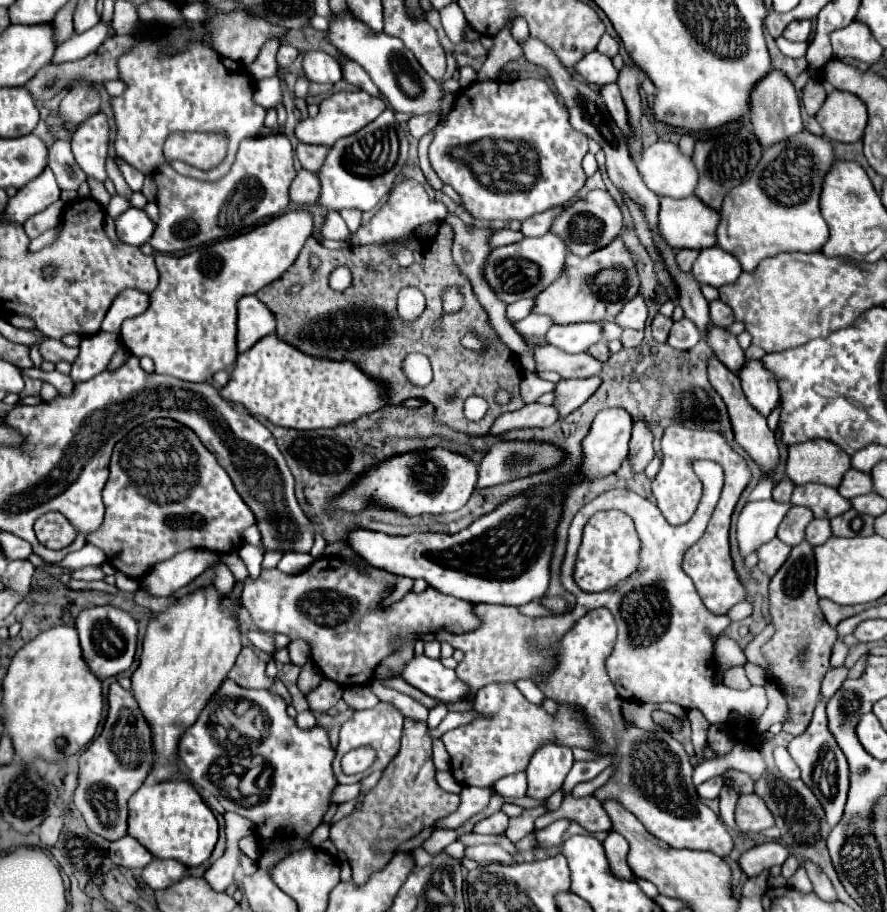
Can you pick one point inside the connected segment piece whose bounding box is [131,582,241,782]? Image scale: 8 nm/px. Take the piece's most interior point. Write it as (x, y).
(188, 650)

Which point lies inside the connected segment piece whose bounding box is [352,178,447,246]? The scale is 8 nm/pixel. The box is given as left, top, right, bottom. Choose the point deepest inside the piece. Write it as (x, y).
(409, 206)

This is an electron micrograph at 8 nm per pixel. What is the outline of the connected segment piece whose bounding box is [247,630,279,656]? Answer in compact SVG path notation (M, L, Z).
M249 630L249 632L247 632L247 638L251 640L251 644L253 644L255 648L259 648L259 650L271 654L271 656L279 650L279 648L275 646L275 640L273 640L271 634L265 634L265 632L259 632L259 630Z

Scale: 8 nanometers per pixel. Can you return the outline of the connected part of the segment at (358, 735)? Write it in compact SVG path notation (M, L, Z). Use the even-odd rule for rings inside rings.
M379 702L379 704L377 704L375 708L371 708L371 710L355 712L355 714L343 724L343 728L341 728L341 736L339 736L339 744L337 744L337 748L335 748L333 774L335 774L337 782L339 782L339 784L353 784L353 782L363 780L365 776L369 776L369 774L375 772L375 770L383 770L383 768L385 768L385 766L397 756L397 752L399 752L401 736L403 736L403 732L401 732L401 724L403 724L403 718L401 718L401 714L399 714L391 704L383 704L383 702ZM361 746L371 746L371 748L375 750L375 754L377 754L375 762L373 762L365 772L361 772L361 774L355 774L355 776L347 776L347 774L343 774L343 770L341 770L341 758L343 758L351 748L361 748Z

